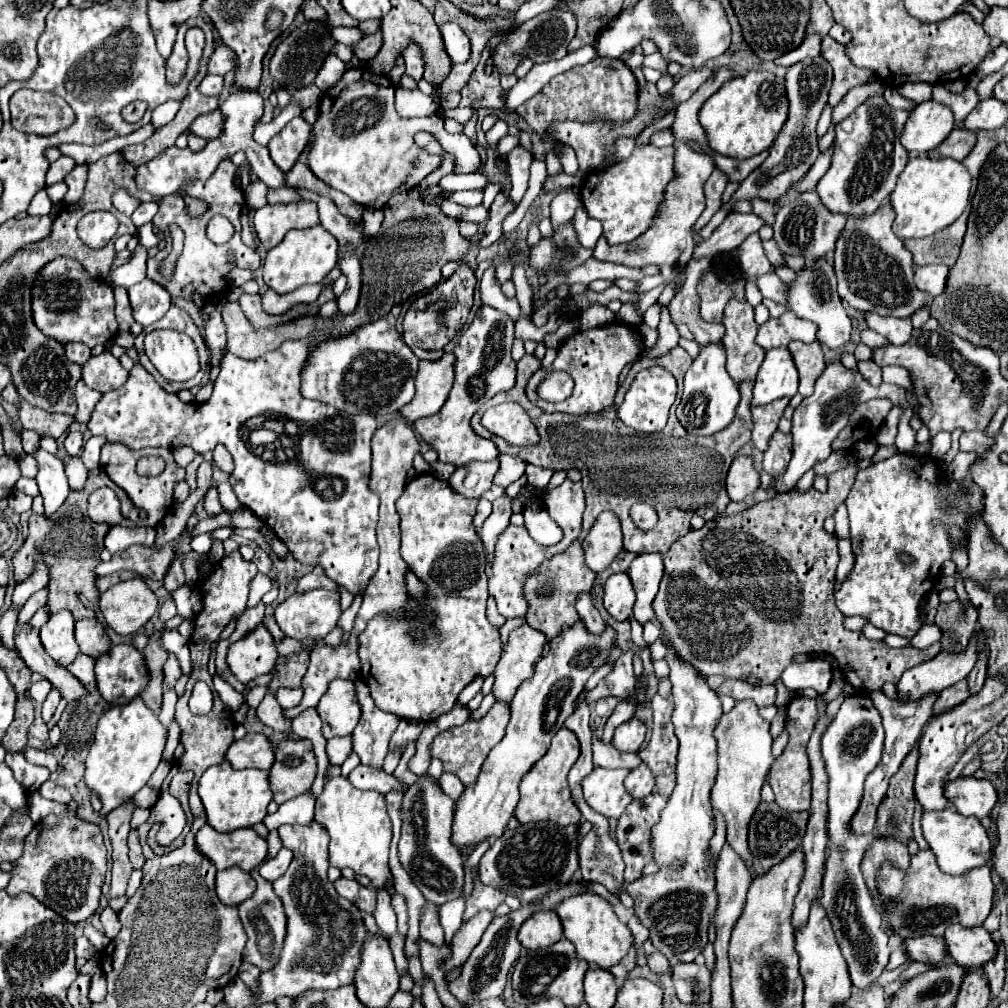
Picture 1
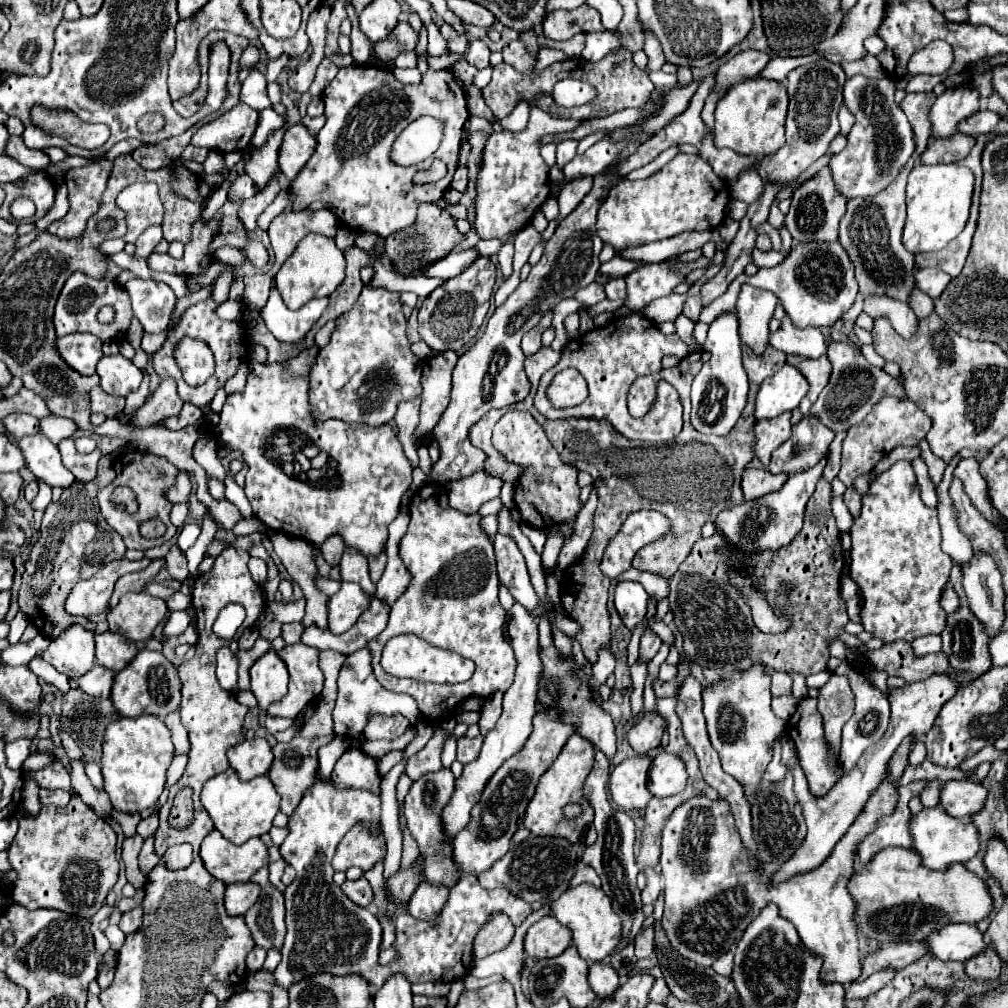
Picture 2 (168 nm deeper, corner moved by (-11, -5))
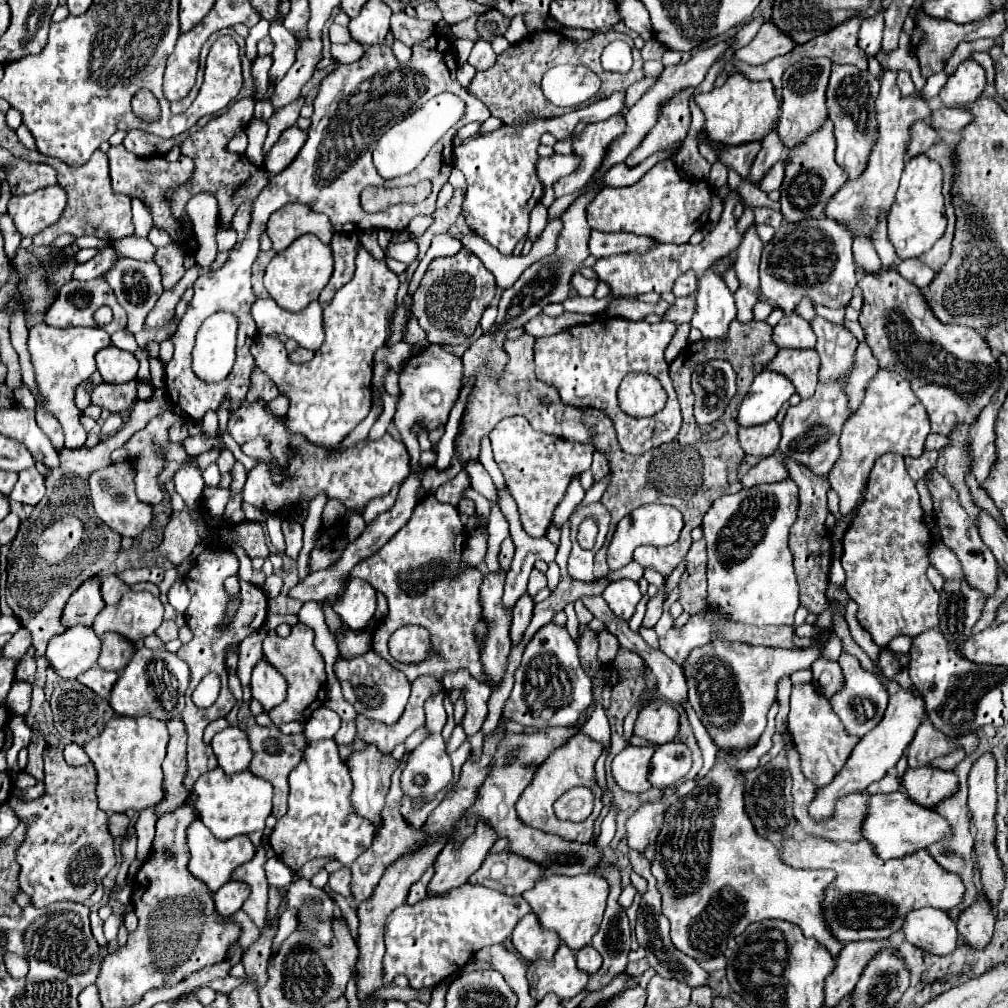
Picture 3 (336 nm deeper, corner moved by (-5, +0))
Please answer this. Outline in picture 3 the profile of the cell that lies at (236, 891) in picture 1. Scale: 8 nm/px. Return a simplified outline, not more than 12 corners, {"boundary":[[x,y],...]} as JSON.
{"boundary":[[227,881],[213,895],[215,909],[229,917],[243,907],[249,887],[241,881]]}

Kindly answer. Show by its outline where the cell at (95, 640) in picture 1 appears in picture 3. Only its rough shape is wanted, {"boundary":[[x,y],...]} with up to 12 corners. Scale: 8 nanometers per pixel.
{"boundary":[[117,633],[101,637],[97,665],[121,671],[135,655],[131,641]]}

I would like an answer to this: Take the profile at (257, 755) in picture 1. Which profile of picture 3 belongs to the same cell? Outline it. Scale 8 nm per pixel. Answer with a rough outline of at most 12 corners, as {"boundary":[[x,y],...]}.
{"boundary":[[239,727],[213,737],[211,747],[227,775],[245,771],[251,753]]}

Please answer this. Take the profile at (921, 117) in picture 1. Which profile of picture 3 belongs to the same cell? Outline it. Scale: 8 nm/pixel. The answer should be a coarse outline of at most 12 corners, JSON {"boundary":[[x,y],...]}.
{"boundary":[[973,59],[963,61],[939,97],[961,107],[985,89],[985,71]]}

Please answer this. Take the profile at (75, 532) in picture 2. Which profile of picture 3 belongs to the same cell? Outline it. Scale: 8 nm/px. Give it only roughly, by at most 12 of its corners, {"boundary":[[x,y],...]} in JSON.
{"boundary":[[157,395],[93,449],[61,449],[7,553],[7,605],[35,659],[121,535],[89,475],[163,411]]}

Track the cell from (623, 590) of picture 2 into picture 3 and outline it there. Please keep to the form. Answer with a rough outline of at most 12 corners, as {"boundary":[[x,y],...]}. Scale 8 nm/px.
{"boundary":[[613,581],[601,597],[611,611],[629,621],[641,599],[639,585]]}

